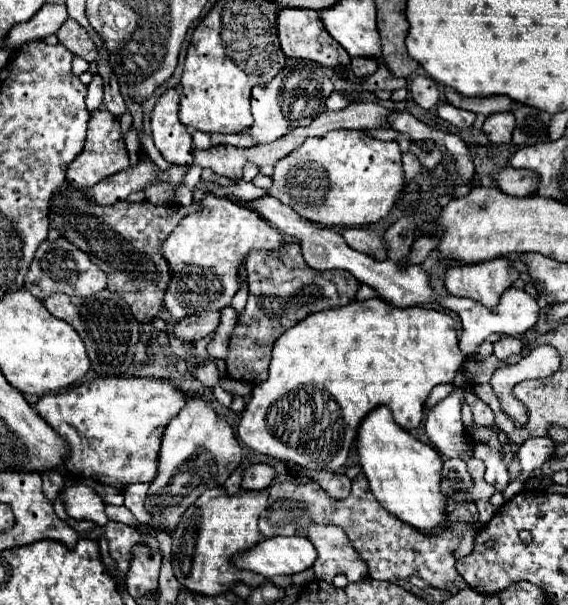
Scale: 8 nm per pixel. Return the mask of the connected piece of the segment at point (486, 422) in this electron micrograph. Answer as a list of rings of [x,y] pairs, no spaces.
[[[464,389],[464,397],[466,397],[466,403],[472,409],[474,425],[478,425],[478,427],[494,427],[494,413],[492,413],[492,409],[484,401],[480,401],[474,395],[472,389]]]

